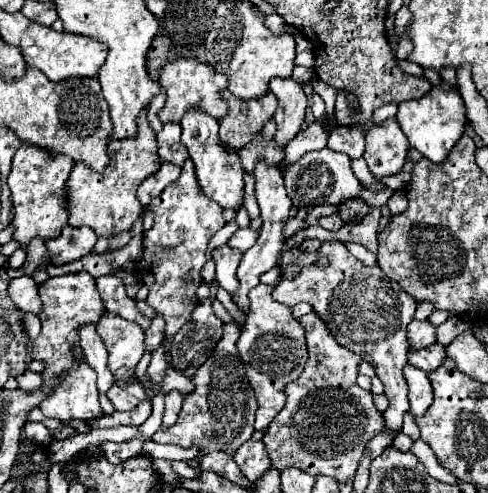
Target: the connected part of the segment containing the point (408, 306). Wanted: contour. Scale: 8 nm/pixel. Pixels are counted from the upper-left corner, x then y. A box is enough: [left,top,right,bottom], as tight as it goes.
[273,240,417,436]

